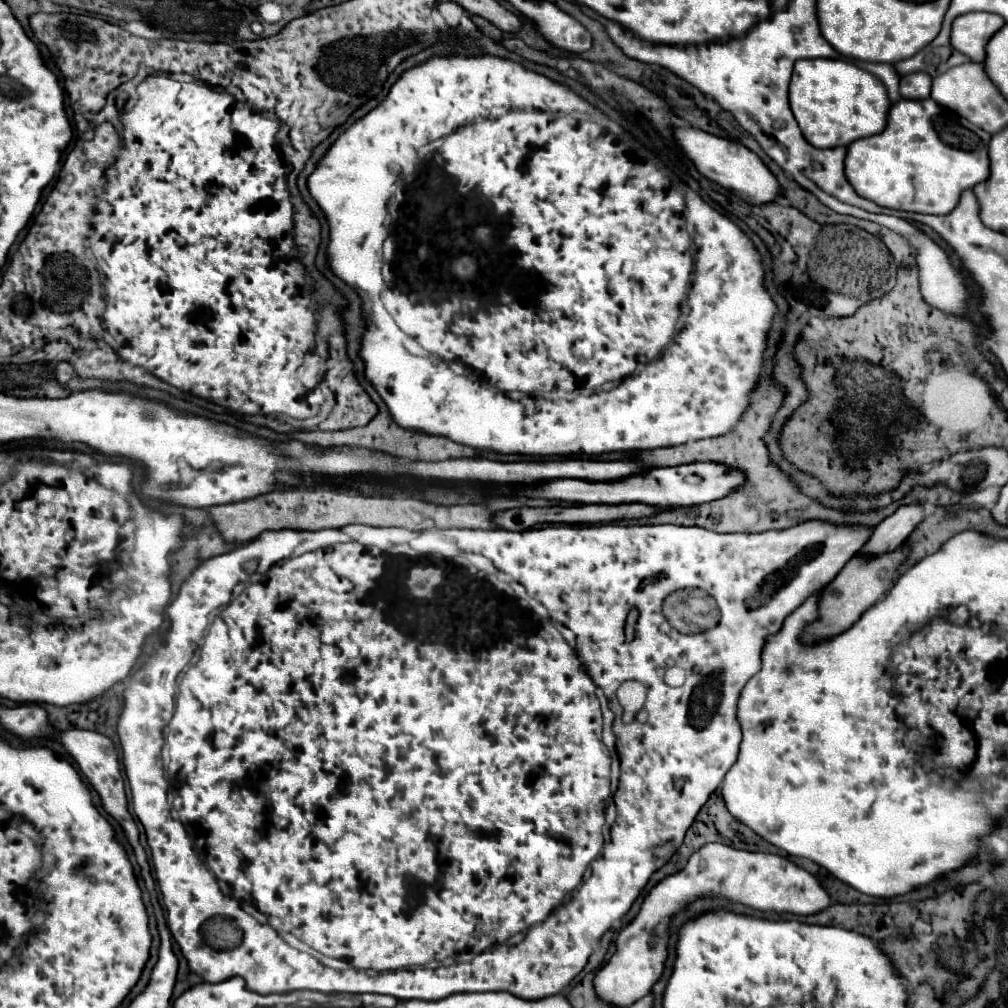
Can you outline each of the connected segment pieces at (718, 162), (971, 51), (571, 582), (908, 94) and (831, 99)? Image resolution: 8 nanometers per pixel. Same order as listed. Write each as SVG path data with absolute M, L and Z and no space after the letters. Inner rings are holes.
M679 126L673 128L673 140L683 150L683 154L695 164L699 174L703 174L707 180L731 190L737 198L749 202L749 204L767 204L781 196L781 186L775 180L775 176L765 168L765 164L759 160L757 154L747 150L743 144L713 136L709 132L691 128L691 126Z
M969 12L953 22L951 44L973 62L985 60L985 44L1005 24L1005 20L991 12Z
M813 520L813 522L803 522L803 524L799 524L799 526L793 526L793 528L787 528L787 530L779 530L779 532L775 532L775 530L769 530L769 532L761 532L761 534L717 534L717 532L711 532L711 530L705 530L705 528L693 528L693 526L675 526L675 524L647 524L647 526L619 526L619 524L601 524L601 526L547 526L547 528L537 528L537 530L523 530L523 532L509 532L509 530L483 530L483 528L438 528L438 529L447 529L447 530L448 530L448 529L455 529L455 536L448 536L448 540L447 540L447 547L444 547L444 530L431 530L431 529L429 529L429 530L424 530L424 531L420 531L420 532L417 532L417 531L410 531L410 530L399 530L399 528L373 528L373 526L367 526L367 525L360 525L360 524L351 524L351 525L347 525L347 526L345 526L345 527L343 527L343 528L341 528L341 529L326 529L326 530L321 530L321 531L316 531L316 532L310 532L310 531L299 531L299 530L291 530L291 529L284 529L284 530L280 530L280 531L265 531L265 532L261 532L261 536L257 536L257 540L251 540L251 542L245 542L245 544L239 544L239 546L235 546L235 548L233 548L233 550L231 550L231 552L227 552L227 554L219 554L219 556L213 556L213 558L209 558L209 560L205 560L205 562L201 562L201 564L199 564L199 566L197 566L197 568L195 568L195 570L193 570L193 574L191 574L191 576L189 576L189 578L187 578L187 580L185 580L185 582L183 582L183 584L181 584L181 588L179 588L179 592L177 592L177 596L175 596L175 600L173 600L173 602L171 602L171 604L169 604L169 620L171 620L171 626L169 626L169 630L167 630L167 632L163 632L163 634L159 634L159 636L161 636L161 644L159 644L159 646L157 646L157 648L155 648L155 650L153 650L153 654L151 654L151 656L149 656L149 660L147 660L147 662L145 662L145 664L143 664L143 666L141 666L141 668L139 668L139 670L137 670L137 672L133 672L133 674L131 674L131 676L129 676L129 680L125 680L125 684L127 684L127 688L125 688L125 692L123 692L123 698L125 698L125 704L123 704L123 710L121 710L121 716L119 716L119 720L117 720L117 736L119 736L119 742L121 742L121 752L123 752L123 766L125 766L125 776L127 776L127 780L129 780L129 786L131 786L131 794L133 794L133 810L135 810L135 814L137 814L137 818L139 818L139 821L141 821L141 824L143 824L143 828L145 828L145 834L147 834L147 844L149 844L149 848L151 848L151 856L153 856L153 864L155 864L155 874L157 874L157 880L159 880L159 888L161 888L161 894L163 894L163 906L164 906L164 909L165 909L165 911L166 911L166 913L165 913L165 914L166 914L166 920L167 920L167 921L166 921L166 923L167 923L167 926L169 926L169 930L171 930L171 934L173 934L173 938L175 938L175 940L177 940L177 944L179 944L179 948L181 948L181 952L183 952L183 956L185 956L185 958L187 958L187 962L189 962L189 968L191 968L191 970L193 970L193 972L195 972L195 974L199 974L199 976L201 976L201 978L203 978L203 980L205 980L205 982L221 982L221 980L227 980L227 978L231 978L231 976L237 976L237 974L239 974L239 976L241 976L241 978L243 978L243 980L245 980L245 984L247 984L247 988L249 988L249 990L253 990L253 992L257 992L257 994L273 994L273 992L281 992L281 994L283 994L283 992L293 992L293 990L319 990L319 992L323 992L323 994L333 994L333 992L345 992L345 994L363 994L363 992L375 992L375 994L389 994L389 996L395 996L395 998L399 998L399 1000L443 1000L443 998L447 998L447 996L451 996L451 994L457 994L457 992L499 992L499 990L505 990L505 992L511 992L511 994L515 994L515 996L519 996L519 998L525 998L525 1000L539 1000L539 998L545 998L545 996L553 996L553 994L559 994L559 992L561 992L561 990L563 990L563 988L565 988L565 986L567 986L567 984L569 984L569 982L571 982L571 980L573 980L573 978L575 978L575 976L577 976L577 974L579 974L579 972L581 972L581 970L583 970L583 968L585 968L585 964L587 964L587 960L589 960L589 956L591 956L591 952L593 952L593 940L599 940L599 938L601 938L601 936L603 936L603 934L605 934L605 932L607 932L607 930L609 930L609 928L611 928L611 926L613 926L613 922L617 922L617 920L621 920L621 918L623 918L623 916L625 916L625 914L627 914L627 910L629 910L629 908L631 908L631 904L633 904L633 902L635 902L635 900L637 900L637 896L639 896L639 894L641 894L641 890L643 890L643 888L645 888L645 884L647 884L647 880L649 880L649 876L651 876L651 874L653 874L653 872L655 872L655 870L659 870L659 868L661 868L661 866L663 866L663 864L665 864L665 862L667 862L667 860L669 860L669 858L671 858L671 856L673 856L673 854L675 854L675 850L677 850L677 848L679 848L679 846L681 846L681 842L683 842L683 838L685 838L685 832L687 832L687 828L689 828L689 826L691 826L691 824L693 824L693 820L695 820L695 816L697 816L697 812L699 812L699 810L701 810L701 806L703 806L703 804L705 804L705 802L707 802L707 798L709 798L709 796L711 796L711 794L713 794L713 792L715 792L715 788L717 788L717 786L719 786L719 784L721 784L721 780L723 780L723 778L725 778L725 774L727 774L727 770L729 770L729 768L731 768L731 766L733 766L733 764L735 764L735 760L737 760L737 752L739 752L739 742L741 742L741 726L739 726L739 722L737 722L737 702L739 702L739 694L741 694L741 690L743 690L743 686L745 686L745 684L747 684L747 680L749 680L749 678L751 678L751 676L753 676L753 674L755 674L755 672L757 672L757 670L759 670L759 668L761 668L761 652L763 652L763 646L765 646L765 640L767 640L767 638L769 638L769 636L771 636L771 634L777 634L777 632L779 632L779 630L781 630L781 626L783 626L783 622L785 622L785 618L787 618L787 616L789 616L789 614L791 614L791 612L795 612L795 610L797 610L797 608L799 608L799 606L801 606L801 604L803 604L803 602L805 602L805 600L807 600L807 598L809 598L809 596L811 596L811 594L815 594L815 592L819 592L819 590L821 590L821 588L823 588L823 586L825 586L825 584L829 584L829 582L831 582L831 580L833 580L833 578L835 578L835 576L837 576L837 572L839 572L839 570L841 570L841 568L843 568L843 566L845 566L845 564L847 564L847 562L849 562L849 560L851 560L851 558L853 558L853 556L855 556L855 554L857 554L857 550L859 550L859 548L861 548L861 546L863 546L863 544L865 544L865 542L867 542L867 538L869 538L869 536L871 536L871 530L873 530L873 528L867 528L867 526L835 526L835 524L829 524L829 522L819 522L819 520ZM373 546L377 546L377 548L379 548L379 550L381 550L381 552L385 552L385 554L393 554L393 552L398 552L398 554L401 554L401 555L406 555L406 556L411 556L411 557L420 557L420 556L424 556L424 557L431 557L431 558L432 558L432 557L436 557L436 558L441 558L441 559L444 559L444 560L445 560L445 561L446 561L446 562L448 562L448 563L451 563L451 564L452 564L452 565L454 565L454 566L455 566L455 567L459 567L459 568L451 568L451 576L449 576L449 578L447 578L447 580L445 580L445 584L443 584L443 596L441 596L441 600L439 600L439 604L457 604L457 628L449 628L449 612L447 612L447 610L445 610L445 608L441 608L441 606L439 606L439 604L435 604L435 608L431 608L431 610L429 610L429 616L425 616L425 620L421 620L421 626L409 626L409 624L413 624L413 622L411 622L411 618L409 618L409 616L397 616L397 614L393 614L393 620L391 620L391 618L389 618L389 614L387 614L387 612L385 612L385 604L383 604L383 602L379 602L379 600L377 600L377 602L369 602L369 596L371 596L371 592L373 592L373 588L375 588L375 586L377 586L377 582L381 582L381 580L383 580L383 564L385 564L385 560L381 560L381 552L377 552L377 550L369 550L369 548L373 548ZM253 558L255 558L255 560L259 560L259 566L257 566L257 572L267 572L267 570L269 570L269 568L271 568L271 566L273 566L273 564L275 564L275 566L273 566L273 568L271 568L271 570L269 570L269 572L267 572L267 574L265 574L265 578L263 578L263 580L259 580L259 582L255 582L255 584L249 584L249 586L247 586L247 588L245 588L245 590L243 590L243 592L241 592L241 594L239 594L239 596L237 596L237 598L235 598L235 600L231 600L231 594L233 594L233 591L234 591L234 588L235 588L235 586L237 586L237 584L241 584L241 582L245 582L245 580L249 580L249 578L251 578L251 574L247 574L247 572L245 572L245 570L243 570L243 562L247 562L247 560L253 560ZM679 588L701 588L701 590L705 590L705 592L707 592L707 594L711 594L711 596L713 596L713 598L715 598L715 600L717 600L717 606L719 606L719 608L721 608L721 622L719 622L719 624L717 624L717 626L715 626L715 628L713 628L713 630L705 630L705 632L701 632L701 634L687 634L687 636L685 636L685 634L679 634L679 632L677 632L677 630L671 630L671 626L669 626L669 622L667 622L667 620L665 620L665 618L663 618L663 612L661 612L661 604L663 604L663 598L665 598L665 596L667 596L667 594L671 594L671 592L673 592L673 590L679 590ZM293 598L295 598L295 600L299 600L299 602L301 602L301 604L303 604L303 608L305 608L305 610L309 610L309 614L307 614L307 616L303 616L303 612L301 612L301 614L293 614L293 612L287 612L287 608L283 608L283 606L289 606L289 602L291 602L291 600L293 600ZM631 608L637 608L637 612L639 612L639 616L637 616L637 622L635 622L635 634L633 634L633 638L629 638L629 640L627 640L627 638L625 638L625 620L627 620L627 614L629 614L629 612L631 612ZM367 618L369 618L369 620L371 620L371 622L369 622L369 624L365 624L365 622L363 622L363 620L367 620ZM625 680L637 680L637 682L641 682L641 684L643 684L643 686L645 686L645 688L649 688L649 698L647 698L647 704L645 704L645 710L647 710L647 714L649 714L649 720L647 720L647 722L645 722L645 724L641 724L641 722L631 722L631 724L625 724L625 722L623 722L623 720L621 720L621 714L623 714L623 708L621 708L621 706L619 706L619 702L617 702L617 698L615 698L615 692L617 692L617 689L618 689L618 688L619 688L619 684L621 684L621 682L625 682ZM593 682L595 682L595 684L597 684L597 686L599 686L599 688L601 688L601 689L597 689L597 690L598 690L598 692L597 692L597 695L601 695L601 692L602 692L602 691L601 691L601 690L603 690L603 692L605 692L605 696L607 696L607 699L606 699L606 697L598 697L598 698L599 698L599 700L600 700L600 707L601 707L601 710L599 710L599 700L597 700L597 696L595 696L595 684L593 684ZM167 724L169 724L169 736L167 736L167 742L169 742L169 754L171 754L171 762L169 762L169 766L167 766L167 772L169 772L169 788L171 788L171 794L173 794L173 806L175 806L175 810L177 810L177 814L179 814L179 820L181 820L181 822L179 822L179 820L173 820L173 818L171 818L171 806L169 806L169 802L167 802L167 780L165 780L165 770L163 770L163 760L161 760L161 746L163 746L163 728L165 728L165 726L167 726ZM399 730L401 730L401 732L403 732L403 734L407 734L407 736L409 736L409 738L411 738L411 746L409 746L409 748L403 748L403 750L397 750L397 752L393 752L393 734L397 734L397 732L399 732ZM603 743L604 743L604 745L605 745L605 746L607 746L607 747L608 747L608 749L609 749L609 750L610 750L610 751L611 751L611 752L613 752L613 753L614 753L614 752L616 752L616 753L617 753L617 752L619 752L619 757L618 757L618 756L615 756L615 757L614 757L614 758L613 758L613 761L612 761L612 763L615 763L615 762L619 762L619 763L620 763L620 760L619 760L619 758L621 758L621 776L620 776L620 771L619 771L619 773L618 773L618 774L615 774L615 772L614 772L614 771L613 771L613 770L612 770L612 774L611 774L611 768L612 768L612 765L611 765L611 756L609 756L609 750L607 750L607 748L603 748ZM193 848L195 848L195 852L197 852L197 854L199 854L199 856L203 856L203 858L205 858L205 862L207 862L207 866L209 866L209 864L211 864L211 870L213 870L213 872L211 872L211 870L209 870L209 868L207 868L207 866L205 866L205 864L201 864L201 860L199 860L199 856L197 856L197 854L195 854L195 852L193 852ZM583 872L584 872L584 873L588 873L588 875L589 875L589 882L583 882L583 884L581 884L581 886L579 886L579 888L577 888L577 884L579 884L579 882L581 882L581 876L583 876ZM215 878L217 878L217 880L219 880L219 882L225 882L225 884L227 884L227 886L229 886L229 888L231 888L231 896L233 896L233 898L237 898L237 900L241 900L241 902L243 902L243 900L247 900L247 902L251 902L251 904L253 904L253 908L255 908L255 910L257 910L257 904L259 904L259 912L261 912L261 914L265 914L265 916L267 916L267 922L269 922L269 924L261 924L261 922L257 922L257 920L255 920L255 918L253 918L253 916L249 916L249 914L247 914L247 912L245 912L245 910L243 910L243 908L241 908L241 904L239 904L239 902L237 902L237 900L233 900L233 898L229 898L229 896L225 896L225 894L223 894L223 892L221 892L221 888L219 888L219 884L217 884L217 880L215 880ZM575 888L577 888L577 890L576 890L576 891L575 891L575 892L574 892L574 893L573 893L573 897L572 897L572 898L571 898L571 899L570 899L570 900L568 900L568 901L567 901L567 902L565 902L565 903L564 903L564 904L561 904L561 902L563 902L563 898L565 898L565 896L567 896L567 894L569 894L569 892L573 892L573 890L575 890ZM525 930L528 930L528 932L527 932L527 935L526 935L526 938L523 938L523 940L521 940L521 942L519 942L519 944L515 944L515 946L507 946L507 948L489 948L489 952L485 952L485 948L487 948L487 944L491 944L491 940L493 940L493 942L495 942L495 944L499 944L499 946L501 946L501 944L505 944L505 942L507 942L507 938L509 938L509 936L513 936L513 934L517 934L517 932L525 932ZM292 934L295 934L295 936L297 936L297 938L299 938L299 940L301 940L301 942L305 942L305 943L303 943L303 944L301 944L301 943L299 943L299 942L298 942L298 944L297 944L297 943L296 943L296 944L295 944L295 943L293 943L293 942L292 942L292 944L291 944L291 937L294 937L294 936L293 936L293 935L292 935ZM313 951L316 951L316 952L319 952L319 953L321 953L321 954L325 954L325 956L333 956L333 958L339 958L339 960L345 960L345 962L349 962L349 964L351 964L351 966L353 966L353 968L347 968L347 970L333 970L333 968L327 968L327 966L323 966L323 964L321 964L321 962L319 962L319 960L317 960L317 958L313 958L313 956L309 956L309 954L303 954L303 952L305 952L305 953L312 953L312 952L313 952ZM463 952L473 952L473 954L475 954L475 956L473 956L473 960L471 960L471 962L455 962L455 964L451 964L451 966L439 966L439 968L417 968L417 970L401 970L401 972L399 972L399 970L397 970L397 968L411 968L411 966L425 966L425 964L429 964L429 962L443 962L443 960L445 960L445 958L449 958L449 956L457 956L457 954L463 954Z
M913 72L901 78L901 96L903 98L927 98L931 92L931 76L927 72Z
M813 58L797 60L789 84L789 102L805 140L815 148L849 146L855 140L875 136L887 126L889 96L881 80L853 64Z

